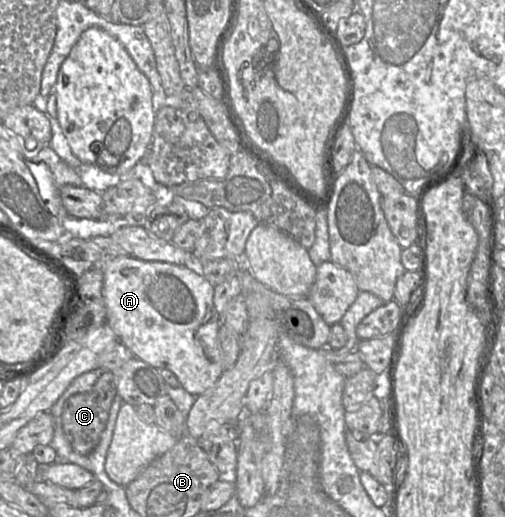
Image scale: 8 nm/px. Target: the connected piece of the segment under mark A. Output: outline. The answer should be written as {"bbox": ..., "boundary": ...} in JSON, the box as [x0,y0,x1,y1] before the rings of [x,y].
{"bbox":[99,255,223,396],"boundary":[[[129,255],[105,258],[99,263],[103,272],[102,297],[107,324],[132,355],[157,369],[168,369],[188,393],[199,396],[212,387],[223,373],[218,330],[220,316],[214,304],[214,287],[201,273],[185,265],[144,261]]]}

